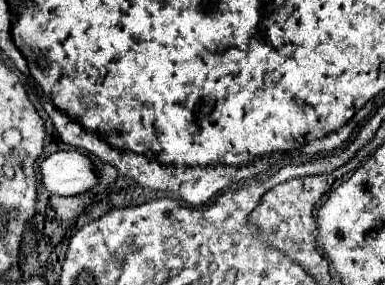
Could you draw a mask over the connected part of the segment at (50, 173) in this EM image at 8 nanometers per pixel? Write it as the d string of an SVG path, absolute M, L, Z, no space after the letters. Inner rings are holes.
M78 150L54 152L40 164L42 184L56 196L78 196L98 184L92 162Z

